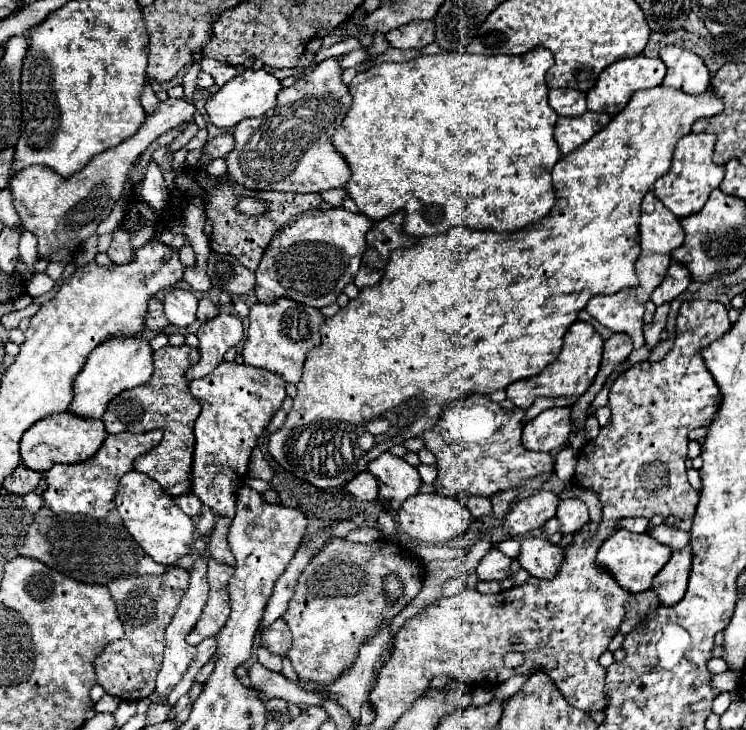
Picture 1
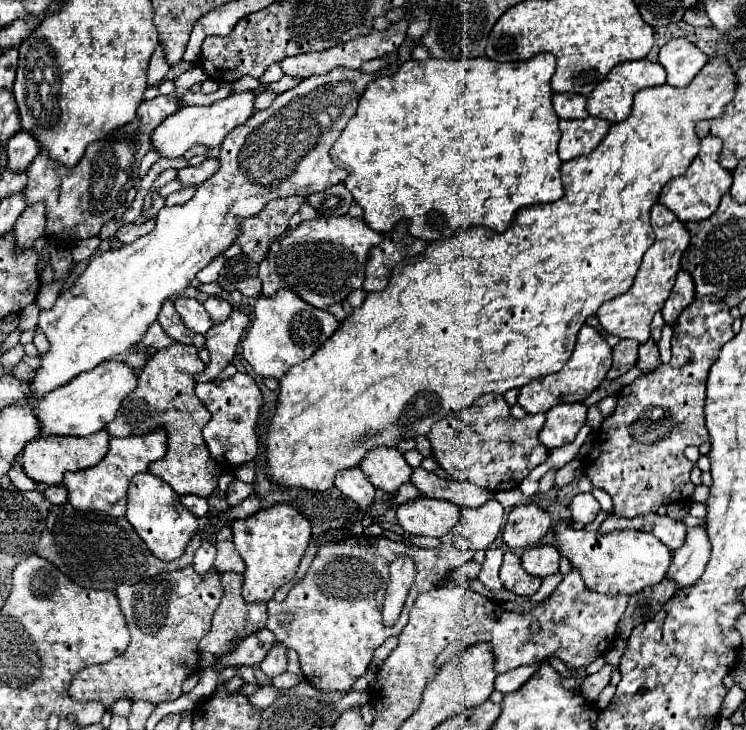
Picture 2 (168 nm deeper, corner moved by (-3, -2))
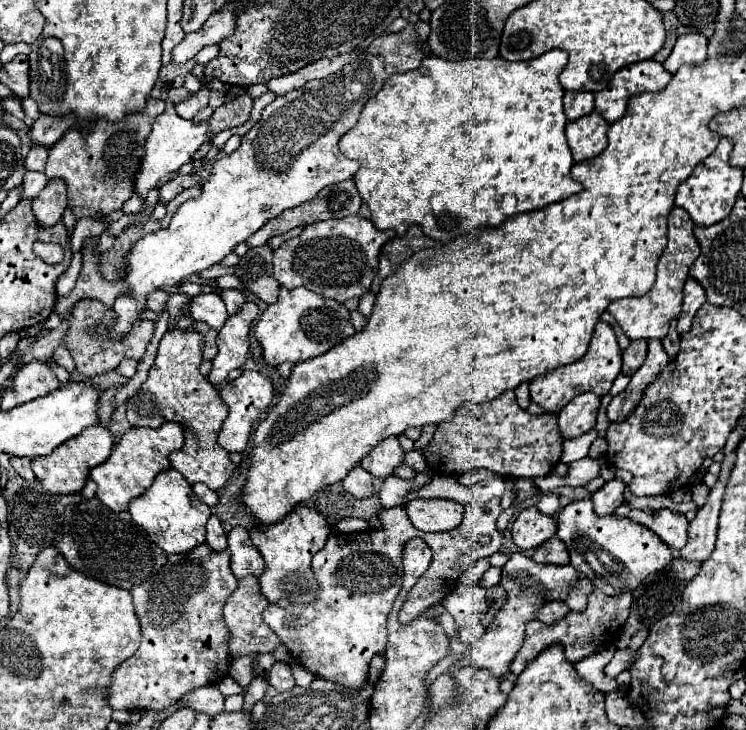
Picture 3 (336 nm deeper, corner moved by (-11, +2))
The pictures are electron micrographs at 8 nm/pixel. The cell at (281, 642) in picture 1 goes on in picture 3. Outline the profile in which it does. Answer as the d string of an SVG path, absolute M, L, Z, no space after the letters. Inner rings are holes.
M277 662L269 674L267 674L267 682L277 690L277 692L287 692L295 686L295 680L293 680L293 674L291 674L291 668L287 662Z

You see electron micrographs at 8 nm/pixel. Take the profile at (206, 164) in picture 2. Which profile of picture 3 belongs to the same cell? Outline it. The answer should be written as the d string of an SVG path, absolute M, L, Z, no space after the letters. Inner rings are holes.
M195 174L177 176L177 178L165 182L165 184L159 188L159 202L165 202L165 204L167 204L167 202L173 200L181 190L191 188L191 186L195 186L195 184L199 184L199 176L195 176Z

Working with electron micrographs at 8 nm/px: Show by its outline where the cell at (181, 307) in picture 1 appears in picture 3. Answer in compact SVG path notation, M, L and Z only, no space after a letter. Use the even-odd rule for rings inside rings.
M217 292L199 294L193 298L193 304L191 304L191 318L193 320L203 320L211 328L219 330L225 324L227 316L229 314L225 310L225 302L221 300L221 296Z

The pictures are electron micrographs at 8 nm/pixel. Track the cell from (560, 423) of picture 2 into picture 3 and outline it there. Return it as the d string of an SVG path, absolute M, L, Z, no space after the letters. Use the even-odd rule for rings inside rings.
M579 394L559 412L559 432L565 438L577 438L595 428L601 398L597 394Z

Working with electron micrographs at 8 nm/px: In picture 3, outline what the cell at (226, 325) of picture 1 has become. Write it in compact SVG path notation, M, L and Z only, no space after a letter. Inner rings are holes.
M245 302L243 308L229 316L225 326L217 334L217 358L213 360L213 368L209 372L209 382L219 384L225 382L229 372L241 368L249 354L249 328L259 308L255 302Z

